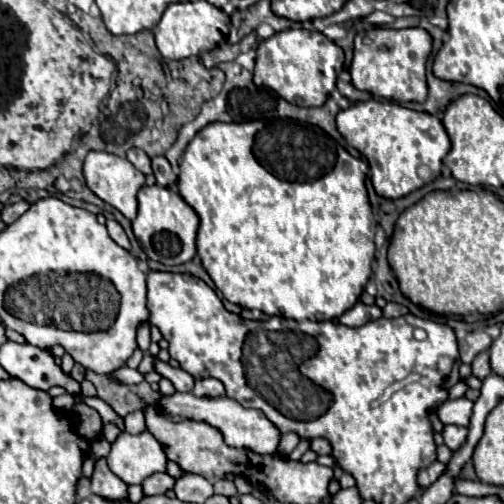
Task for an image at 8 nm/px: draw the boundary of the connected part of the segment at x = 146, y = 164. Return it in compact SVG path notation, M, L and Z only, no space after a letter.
M130 149L130 151L126 153L126 159L128 159L138 171L142 171L144 175L150 175L150 173L152 173L152 169L150 169L150 157L148 157L142 149Z

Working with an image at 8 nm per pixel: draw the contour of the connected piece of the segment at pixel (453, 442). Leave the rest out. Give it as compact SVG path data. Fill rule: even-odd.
M444 425L442 429L442 437L444 437L444 445L448 445L452 451L456 451L464 441L466 441L468 429L466 427L458 427L458 425Z

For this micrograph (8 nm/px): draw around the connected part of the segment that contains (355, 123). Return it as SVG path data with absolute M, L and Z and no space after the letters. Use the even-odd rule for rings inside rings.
M364 101L354 103L336 117L338 131L346 143L358 149L372 171L372 185L384 199L400 199L434 181L442 169L442 157L450 151L450 139L436 115L420 113L390 101ZM420 167L430 171L428 177L420 177Z

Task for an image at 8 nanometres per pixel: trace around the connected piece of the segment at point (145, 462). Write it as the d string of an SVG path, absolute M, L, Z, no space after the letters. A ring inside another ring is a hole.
M148 431L140 435L120 433L108 455L110 471L128 485L142 483L152 473L166 471L166 461L162 445Z

